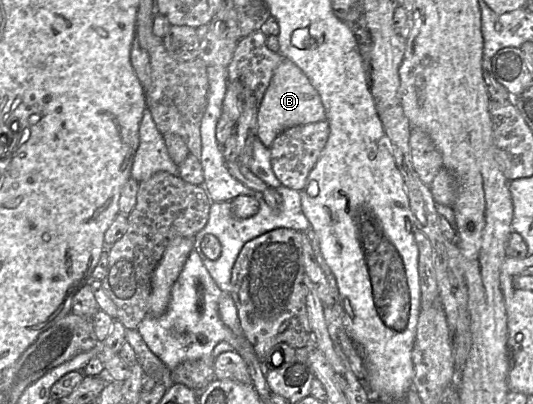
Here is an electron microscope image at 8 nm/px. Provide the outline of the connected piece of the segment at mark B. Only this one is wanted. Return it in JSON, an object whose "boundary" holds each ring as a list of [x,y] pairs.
{"boundary":[[[282,58],[259,104],[258,138],[270,149],[275,138],[284,130],[297,125],[307,125],[325,120],[326,115],[321,98],[308,77],[291,60]]]}

